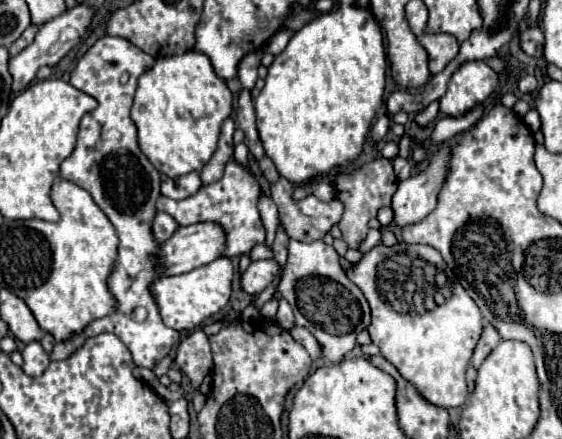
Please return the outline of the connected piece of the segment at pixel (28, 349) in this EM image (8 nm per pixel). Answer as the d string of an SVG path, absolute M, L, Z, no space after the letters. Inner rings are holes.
M29 342L23 348L23 370L27 376L41 376L45 372L45 368L49 366L49 356L47 352L41 348L39 342Z

